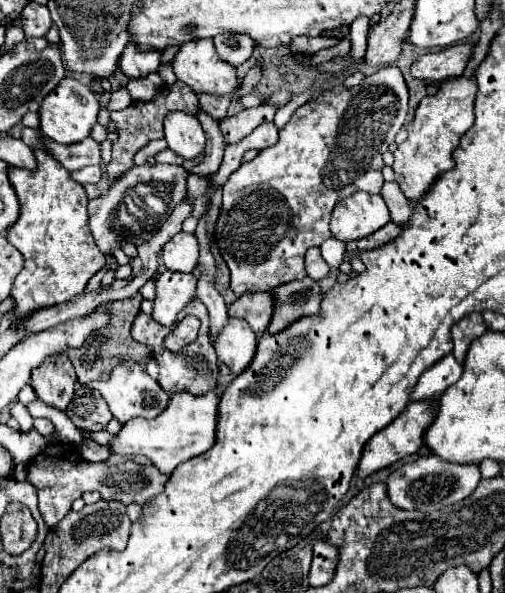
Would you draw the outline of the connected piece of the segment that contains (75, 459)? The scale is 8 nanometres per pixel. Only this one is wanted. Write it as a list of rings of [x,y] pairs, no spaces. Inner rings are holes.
[[[58,442],[58,444],[48,444],[46,450],[28,464],[26,480],[36,488],[40,512],[44,516],[46,526],[52,528],[70,512],[72,502],[88,490],[100,490],[102,498],[118,498],[124,504],[130,504],[130,502],[146,504],[152,496],[164,490],[168,476],[160,474],[154,466],[142,466],[134,462],[126,462],[122,466],[108,466],[104,462],[88,462],[80,456],[74,444]]]

